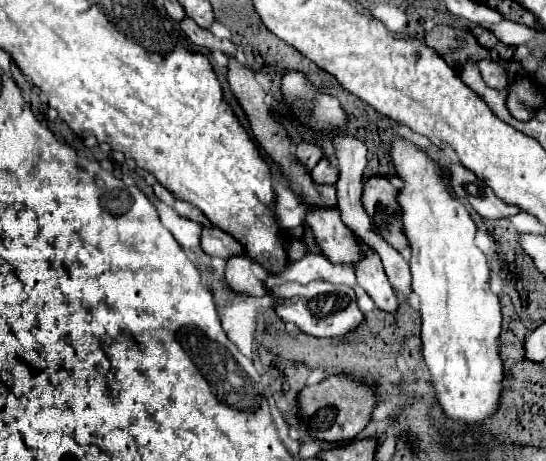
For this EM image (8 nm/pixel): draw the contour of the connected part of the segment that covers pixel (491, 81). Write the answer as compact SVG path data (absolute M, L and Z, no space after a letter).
M482 61L482 65L478 65L478 69L480 69L482 79L484 79L484 83L488 87L498 89L498 91L506 89L506 85L508 85L506 73L504 73L504 69L498 63L494 63L494 61Z

